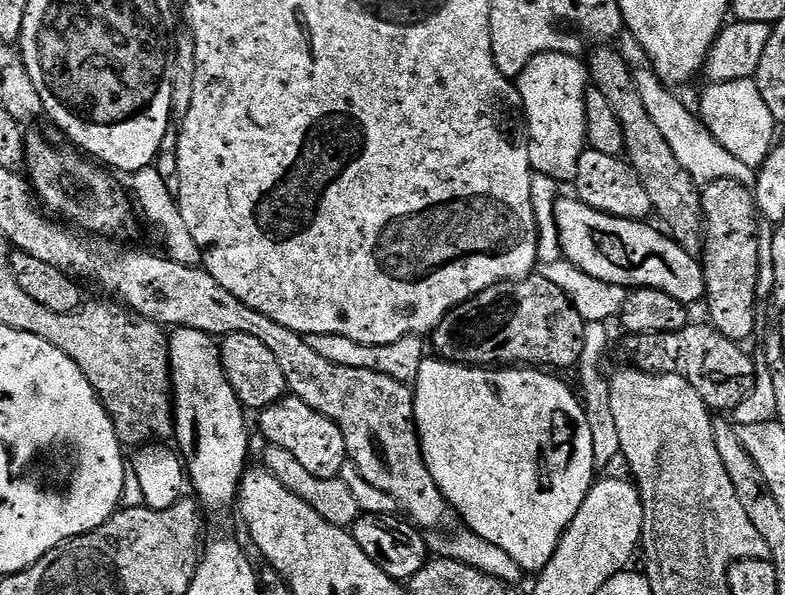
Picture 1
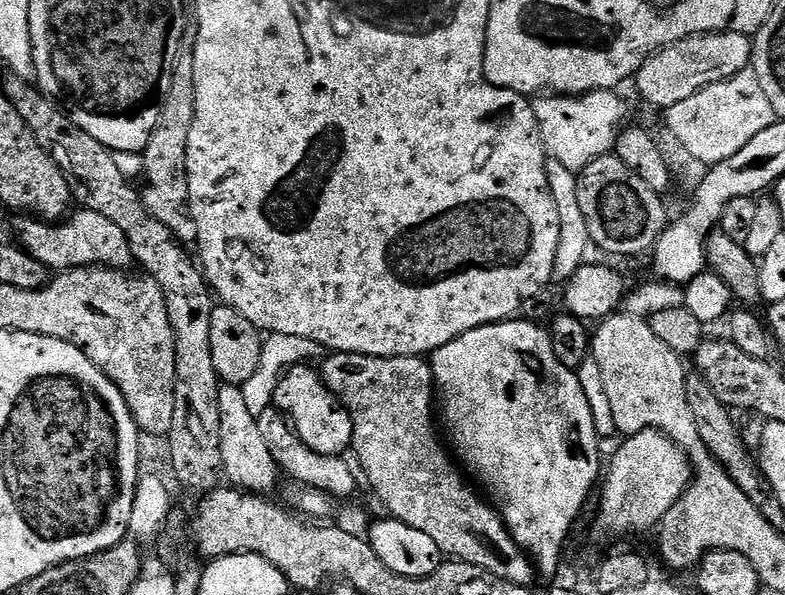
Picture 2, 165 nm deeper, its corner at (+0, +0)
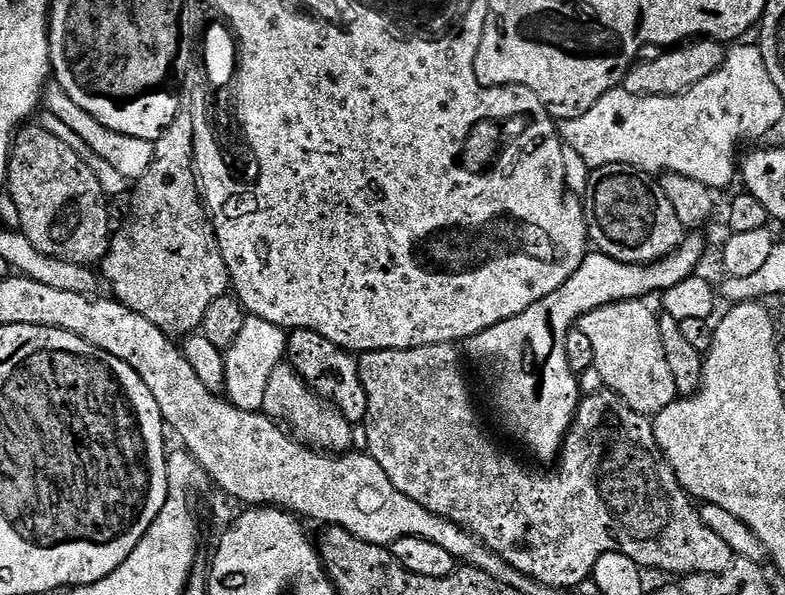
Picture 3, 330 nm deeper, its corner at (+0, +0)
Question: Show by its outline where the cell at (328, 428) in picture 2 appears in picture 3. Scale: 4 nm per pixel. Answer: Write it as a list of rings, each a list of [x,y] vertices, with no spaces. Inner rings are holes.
[[[297,328],[288,336],[286,360],[301,378],[311,383],[322,399],[330,401],[352,425],[363,424],[368,409],[368,395],[366,386],[362,386],[360,366],[353,353],[339,348],[330,342],[330,338],[322,338],[322,334],[314,330]]]

